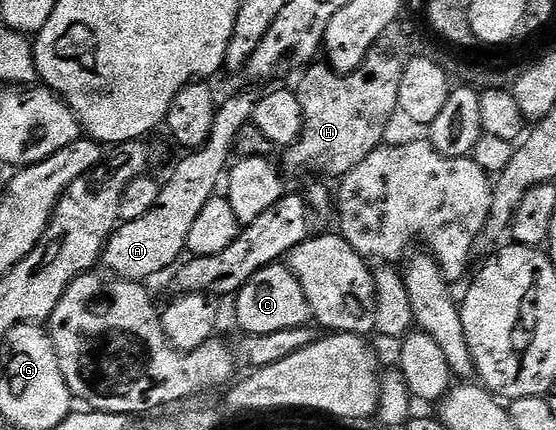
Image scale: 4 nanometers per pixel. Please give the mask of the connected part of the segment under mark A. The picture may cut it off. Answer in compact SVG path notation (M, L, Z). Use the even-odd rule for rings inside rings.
M239 93L216 108L209 139L201 148L190 150L183 155L187 157L176 163L171 178L162 182L159 204L153 207L153 211L149 211L149 215L141 215L141 219L122 222L107 240L101 261L110 272L143 283L148 280L146 277L155 277L165 272L179 256L187 253L189 230L193 228L197 215L201 215L205 203L209 203L209 199L220 192L225 174L233 161L231 152L235 149L235 140L243 128L251 125L255 102L254 96Z

